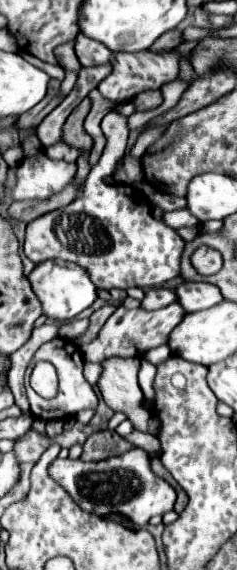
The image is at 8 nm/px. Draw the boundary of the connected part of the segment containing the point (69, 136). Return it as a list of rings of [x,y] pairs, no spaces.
[[[85,98],[77,108],[75,112],[71,112],[71,116],[67,118],[65,126],[63,126],[63,140],[71,146],[77,146],[77,148],[83,148],[83,150],[91,150],[91,144],[93,144],[93,138],[85,132],[83,128],[83,122],[87,118],[91,110],[91,100]]]

